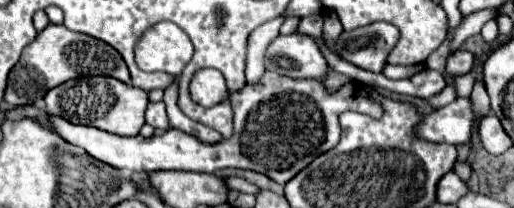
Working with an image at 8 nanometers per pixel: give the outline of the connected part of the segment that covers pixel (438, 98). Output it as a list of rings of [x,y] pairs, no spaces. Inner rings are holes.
[[[448,88],[448,94],[436,94],[436,96],[430,96],[430,98],[428,98],[428,104],[434,106],[434,108],[442,108],[442,106],[450,104],[454,98],[456,98],[456,94],[452,94],[450,88]]]

